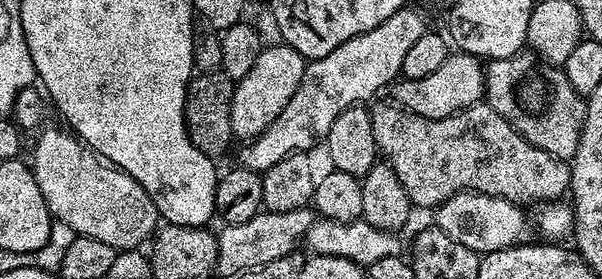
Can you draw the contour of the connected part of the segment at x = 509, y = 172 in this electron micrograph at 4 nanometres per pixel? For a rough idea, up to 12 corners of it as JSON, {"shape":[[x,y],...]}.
{"shape":[[483,101],[429,119],[370,111],[378,154],[415,208],[461,191],[519,205],[570,168]]}

